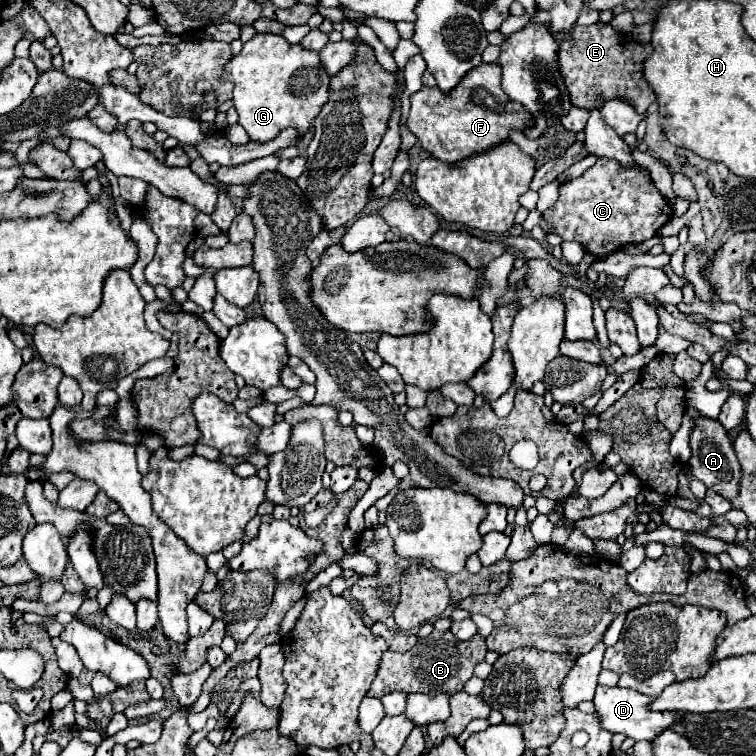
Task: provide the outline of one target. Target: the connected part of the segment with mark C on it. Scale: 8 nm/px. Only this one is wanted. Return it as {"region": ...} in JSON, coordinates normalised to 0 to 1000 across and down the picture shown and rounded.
{"region":[[[792,209],[771,233],[739,246],[737,270],[718,283],[718,288],[731,296],[734,310],[745,317],[771,323],[771,328],[790,341],[811,336],[827,323],[845,323],[864,315],[888,286],[888,270],[872,257],[851,225],[829,222],[803,209]]]}

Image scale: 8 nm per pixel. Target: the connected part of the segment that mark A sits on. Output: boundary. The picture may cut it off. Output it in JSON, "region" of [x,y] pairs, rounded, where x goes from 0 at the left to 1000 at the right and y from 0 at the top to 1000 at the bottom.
{"region":[[[927,550],[922,556],[919,569],[914,571],[914,624],[919,632],[925,632],[935,646],[943,646],[948,653],[954,653],[959,661],[970,661],[978,653],[978,635],[980,635],[980,614],[972,603],[972,595],[967,590],[967,579],[959,571],[959,566],[940,553]]]}

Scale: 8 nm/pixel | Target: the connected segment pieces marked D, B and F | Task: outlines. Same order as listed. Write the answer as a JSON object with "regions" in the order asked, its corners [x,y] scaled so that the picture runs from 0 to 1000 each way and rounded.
{"regions":[[[[790,907],[784,931],[790,937],[790,947],[795,950],[795,960],[806,968],[824,968],[837,979],[856,979],[861,981],[872,968],[880,968],[882,963],[890,963],[898,955],[896,944],[888,942],[864,942],[858,939],[858,931],[864,929],[861,921],[845,918],[840,913],[829,910],[803,910],[803,907]]],[[[573,833],[570,841],[554,844],[552,852],[541,862],[517,862],[512,860],[507,865],[499,897],[491,905],[491,913],[485,921],[504,923],[509,918],[517,918],[522,913],[530,915],[560,915],[560,918],[604,918],[612,913],[612,905],[626,894],[626,884],[631,876],[639,876],[644,865],[644,852],[639,841],[628,841],[618,849],[604,847],[597,836],[581,836]]],[[[636,85],[626,90],[594,124],[562,114],[544,124],[538,169],[552,180],[560,198],[594,217],[644,201],[673,185],[679,172],[692,175],[700,167],[702,156],[697,153],[697,146],[687,135],[676,135],[676,130],[663,119],[660,85]]]]}

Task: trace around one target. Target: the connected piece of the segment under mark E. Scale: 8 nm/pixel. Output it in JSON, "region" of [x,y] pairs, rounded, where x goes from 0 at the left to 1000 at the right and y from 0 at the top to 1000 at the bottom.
{"region":[[[787,29],[782,34],[758,34],[755,50],[734,45],[739,56],[739,87],[745,108],[755,124],[755,135],[766,143],[790,143],[808,130],[832,135],[845,151],[853,151],[866,132],[864,116],[851,103],[851,79],[861,74],[861,58],[843,56],[837,48],[813,42],[806,32]]]}

